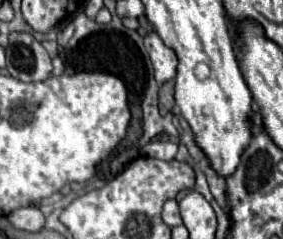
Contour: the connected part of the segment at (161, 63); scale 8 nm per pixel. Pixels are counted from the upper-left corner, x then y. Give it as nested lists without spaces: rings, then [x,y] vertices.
[[[155,31],[145,35],[145,49],[147,49],[149,57],[151,57],[157,83],[161,85],[165,81],[175,79],[175,75],[177,75],[177,55],[175,55],[173,49],[169,49],[161,41],[161,37]]]

